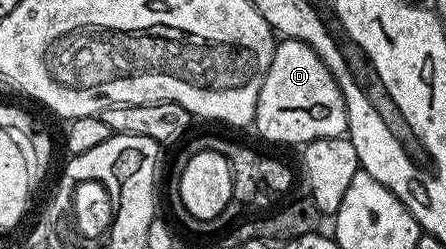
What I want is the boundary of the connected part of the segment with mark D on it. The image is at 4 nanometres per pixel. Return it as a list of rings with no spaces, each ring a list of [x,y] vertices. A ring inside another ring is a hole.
[[[281,38],[258,93],[254,128],[272,143],[303,145],[315,139],[341,137],[348,129],[348,110],[344,95],[334,81],[330,69],[302,41]]]

